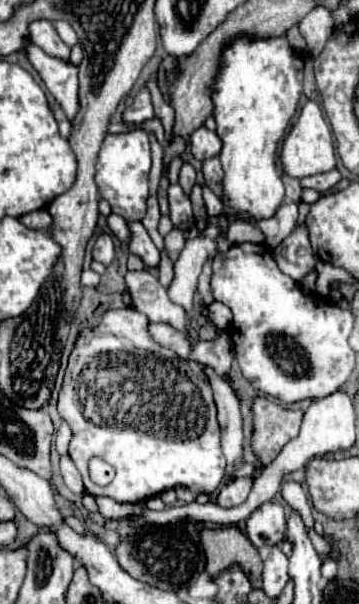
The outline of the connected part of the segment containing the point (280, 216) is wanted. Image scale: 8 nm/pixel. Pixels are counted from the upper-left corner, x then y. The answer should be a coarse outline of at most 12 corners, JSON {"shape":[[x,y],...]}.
{"shape":[[282,204],[256,226],[274,250],[292,232],[298,206]]}

